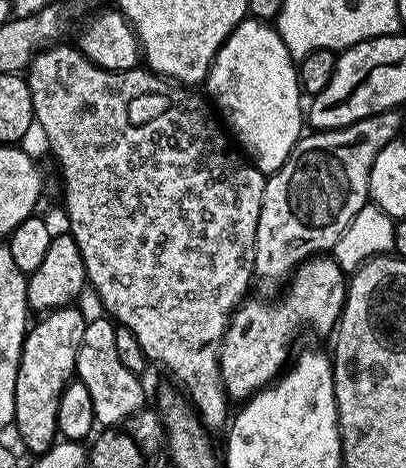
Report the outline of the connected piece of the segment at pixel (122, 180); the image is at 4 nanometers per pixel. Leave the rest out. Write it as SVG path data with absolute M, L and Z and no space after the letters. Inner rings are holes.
M56 43L46 49L40 49L35 54L25 70L25 76L29 83L29 91L33 95L33 111L38 128L43 128L43 133L47 136L47 145L59 164L60 175L63 176L63 205L67 208L68 225L66 228L81 251L90 288L95 288L100 303L108 309L106 312L122 328L133 331L141 351L145 351L148 362L155 364L156 361L176 381L174 384L190 401L204 426L211 431L219 428L222 430L229 421L229 398L219 370L219 348L223 346L223 336L227 324L231 321L231 314L248 296L247 288L250 287L251 281L253 282L257 219L261 215L261 199L265 191L264 173L255 168L254 164L232 144L224 126L217 120L212 106L202 96L199 98L194 88L172 83L146 68L140 67L120 73L109 71L94 65L78 47L71 46L70 49L67 43ZM107 105L123 105L115 113L116 130L107 129Z

